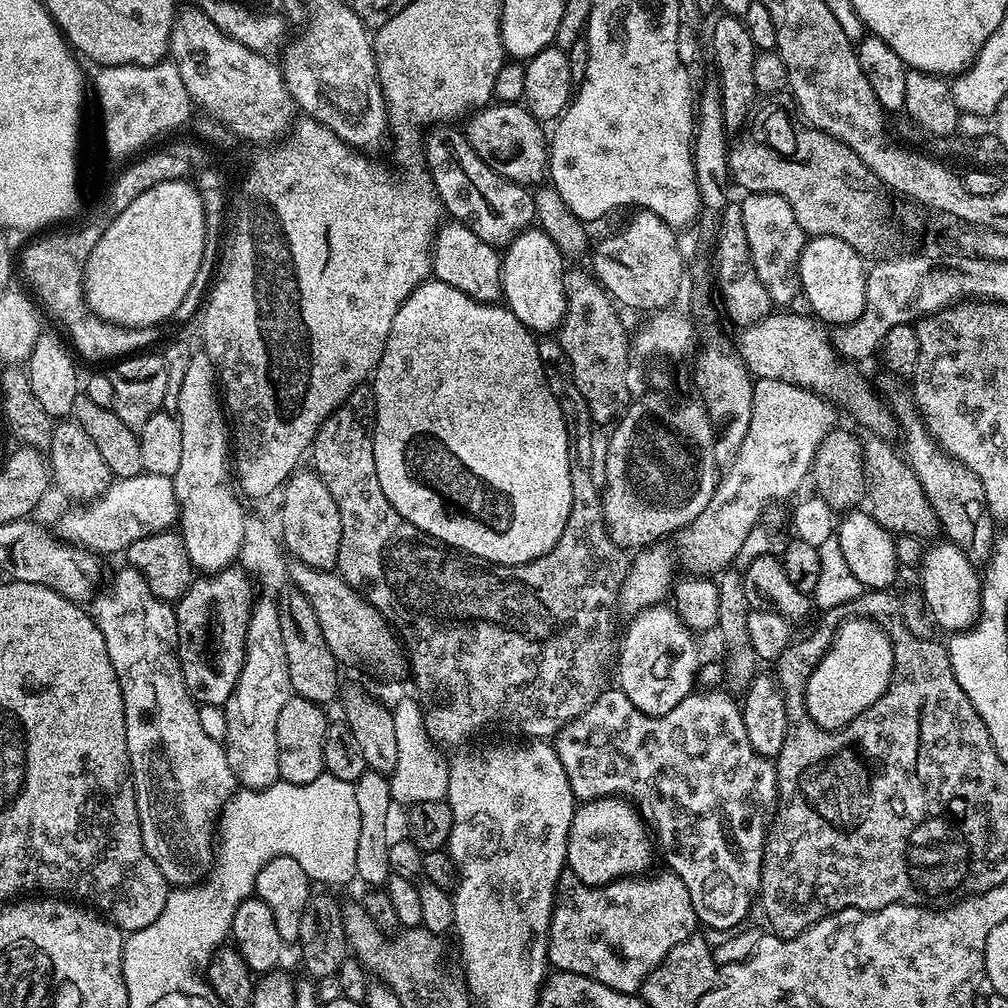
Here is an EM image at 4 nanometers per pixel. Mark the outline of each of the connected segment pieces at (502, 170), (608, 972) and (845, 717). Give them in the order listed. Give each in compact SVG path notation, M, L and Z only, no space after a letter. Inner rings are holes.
M493 102L487 108L473 112L467 117L466 135L470 146L484 162L488 163L498 175L525 186L540 186L545 183L548 171L550 140L546 128L535 120L523 103L501 104Z
M571 870L561 872L560 880L556 884L556 897L552 903L552 917L548 931L549 965L558 972L582 974L586 978L602 982L602 986L610 986L610 990L629 994L639 993L642 982L648 977L650 970L654 970L654 966L658 966L662 962L662 958L666 958L666 954L670 954L670 950L674 950L674 946L678 946L678 942L686 942L686 938L690 938L698 928L694 902L690 902L690 890L686 890L686 882L682 882L682 878L678 878L671 870L664 870L661 876L651 876L649 875L647 878L625 878L614 880L610 884L593 886L579 880Z
M855 617L844 622L832 642L831 648L823 656L822 662L814 668L807 679L804 691L804 704L807 712L820 728L836 731L844 728L854 718L869 708L888 688L894 668L893 648L889 638L872 620Z

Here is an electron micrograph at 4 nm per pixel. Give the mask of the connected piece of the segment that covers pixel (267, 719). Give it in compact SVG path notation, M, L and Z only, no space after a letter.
M255 601L252 617L246 630L244 646L244 665L240 671L238 682L230 694L230 698L222 705L226 714L226 738L223 740L224 753L228 765L236 775L237 785L244 790L268 788L280 780L278 774L278 714L282 714L282 706L294 695L290 682L290 670L286 662L286 646L282 646L282 622L278 604Z

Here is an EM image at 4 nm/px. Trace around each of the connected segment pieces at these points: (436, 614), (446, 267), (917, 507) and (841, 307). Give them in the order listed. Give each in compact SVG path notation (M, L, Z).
M361 386L354 389L340 403L340 406L319 424L316 429L316 439L312 441L310 457L312 456L313 462L316 463L314 465L316 475L322 478L322 482L326 482L326 490L330 490L334 503L338 505L338 518L342 518L342 542L338 546L338 562L335 571L378 611L391 618L392 628L398 633L403 647L407 649L411 671L425 676L428 680L433 680L436 684L441 684L445 694L448 695L448 708L427 709L424 720L429 735L436 742L456 744L459 740L466 739L475 728L484 728L487 724L492 724L497 720L500 724L509 724L510 727L525 732L523 735L528 738L555 737L569 720L573 720L575 716L581 716L596 701L598 689L601 687L601 685L599 686L600 667L604 664L604 651L607 650L608 643L612 640L612 615L618 612L620 587L626 578L630 563L629 557L624 557L627 556L625 549L619 548L608 533L608 527L604 522L604 511L600 506L602 492L598 487L597 477L596 480L593 477L593 469L580 468L580 464L576 464L576 468L570 468L570 486L572 487L570 518L566 518L566 530L562 530L562 538L558 538L558 542L547 554L525 564L488 564L485 566L480 562L473 563L472 576L476 579L476 592L460 592L460 572L456 568L463 566L465 557L456 548L435 540L430 534L418 530L418 526L414 526L414 522L402 518L402 514L398 514L398 510L394 510L394 506L390 506L390 498L386 498L386 494L382 494L382 482L378 482L378 470L374 466L372 432L375 428L376 396L371 387Z
M445 223L432 245L432 276L483 304L500 304L504 298L504 266L501 253L464 224Z
M868 439L872 440L863 441L864 483L868 515L874 518L874 522L878 522L878 526L882 526L897 537L916 536L923 542L935 541L942 532L938 514L934 514L934 506L930 506L922 490L922 482L918 482L912 465L903 455L898 456L885 439Z
M814 236L805 243L800 255L800 291L810 302L812 315L825 325L839 326L849 324L854 322L854 318L858 318L864 313L867 277L865 257L859 256L854 250L854 246L842 242L842 238Z

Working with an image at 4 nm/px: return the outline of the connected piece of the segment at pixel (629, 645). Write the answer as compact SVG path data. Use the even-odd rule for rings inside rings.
M671 607L644 608L631 617L632 625L620 644L620 691L647 716L664 716L693 691L696 669L702 663L696 649L697 637L689 631Z

